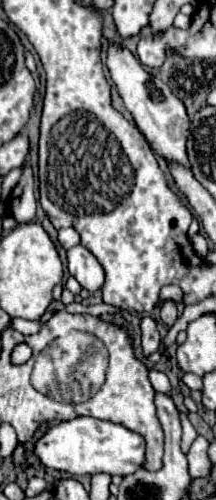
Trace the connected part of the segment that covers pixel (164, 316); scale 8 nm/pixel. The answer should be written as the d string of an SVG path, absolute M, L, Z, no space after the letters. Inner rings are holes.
M162 301L160 303L160 319L166 323L166 325L174 325L174 321L176 321L176 305L174 305L174 301Z

